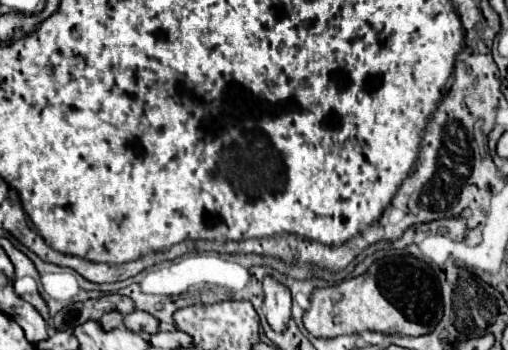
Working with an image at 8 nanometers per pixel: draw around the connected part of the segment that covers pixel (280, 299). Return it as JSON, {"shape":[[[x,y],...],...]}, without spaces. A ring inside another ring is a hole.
{"shape":[[[265,277],[263,289],[265,289],[263,309],[265,309],[267,323],[275,333],[281,333],[285,331],[291,319],[291,293],[287,287],[283,287],[271,277]]]}

